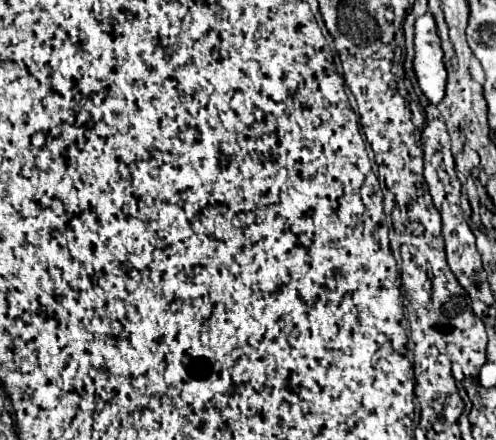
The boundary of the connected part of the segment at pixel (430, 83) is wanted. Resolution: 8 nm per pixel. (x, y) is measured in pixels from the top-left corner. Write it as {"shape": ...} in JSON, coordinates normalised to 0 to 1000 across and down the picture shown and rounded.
{"shape":[[[867,30],[851,34],[839,48],[839,130],[835,130],[835,161],[847,189],[851,211],[863,230],[883,239],[895,225],[899,202],[899,152],[891,143],[895,116],[883,84],[879,48]]]}

